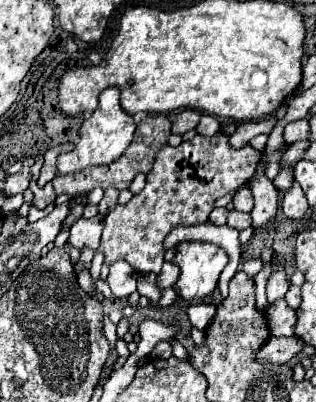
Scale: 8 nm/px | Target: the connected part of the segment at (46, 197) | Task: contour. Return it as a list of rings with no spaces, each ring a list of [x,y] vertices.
[[[31,182],[31,186],[29,186],[29,188],[31,188],[31,190],[33,190],[33,194],[35,194],[33,204],[35,204],[39,210],[45,210],[45,208],[55,200],[55,196],[57,196],[51,184],[45,184],[43,188],[39,188],[35,182]]]

